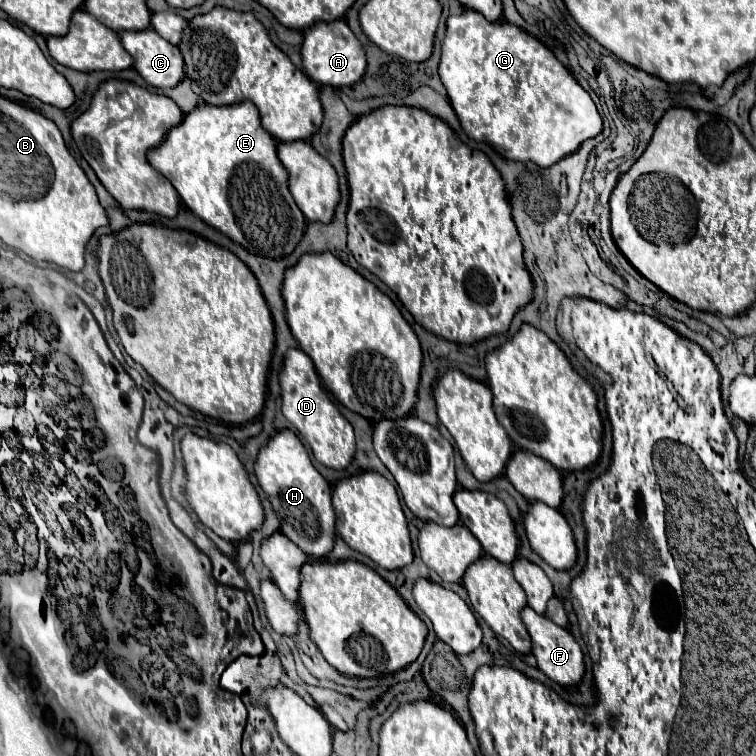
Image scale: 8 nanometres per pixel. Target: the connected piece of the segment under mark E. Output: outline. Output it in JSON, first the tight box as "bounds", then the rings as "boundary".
{"bounds":[148,101,306,259],"boundary":[[[244,101],[228,107],[198,105],[180,125],[170,129],[166,139],[148,153],[148,161],[158,169],[178,191],[182,201],[210,227],[222,231],[232,241],[240,243],[254,255],[280,259],[294,251],[306,229],[306,217],[294,203],[288,191],[288,171],[276,155],[276,141],[262,129],[258,109]]]}

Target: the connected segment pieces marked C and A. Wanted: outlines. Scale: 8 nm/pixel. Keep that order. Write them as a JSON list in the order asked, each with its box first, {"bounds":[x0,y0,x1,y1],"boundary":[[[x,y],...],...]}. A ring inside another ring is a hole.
[{"bounds":[120,29,184,87],"boundary":[[[154,29],[146,31],[124,31],[120,33],[124,49],[134,57],[134,69],[142,75],[142,79],[152,87],[176,87],[184,79],[184,59],[176,45],[164,41]]]},{"bounds":[302,19,366,87],"boundary":[[[338,19],[332,23],[316,23],[306,31],[304,43],[302,43],[302,63],[306,69],[306,75],[320,85],[330,85],[330,87],[348,87],[356,85],[366,73],[366,53],[356,39],[356,35],[350,31],[346,21]],[[332,31],[338,31],[334,35]]]}]

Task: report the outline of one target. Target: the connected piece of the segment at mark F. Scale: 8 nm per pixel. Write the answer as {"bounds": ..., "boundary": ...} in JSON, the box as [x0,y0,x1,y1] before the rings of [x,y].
{"bounds":[522,607,584,687],"boundary":[[[530,607],[522,609],[522,621],[532,637],[532,655],[538,659],[538,667],[558,685],[574,687],[584,677],[584,653],[578,641],[572,637],[572,633],[564,627],[558,627],[552,619],[538,615]]]}

